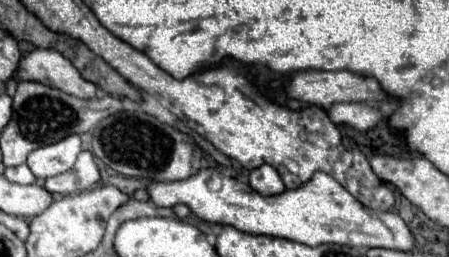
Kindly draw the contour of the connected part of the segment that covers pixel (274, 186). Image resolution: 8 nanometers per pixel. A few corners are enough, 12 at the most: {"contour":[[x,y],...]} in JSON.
{"contour":[[262,165],[250,173],[250,187],[266,197],[286,189],[278,171]]}

